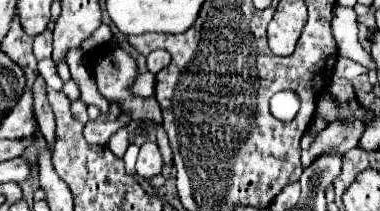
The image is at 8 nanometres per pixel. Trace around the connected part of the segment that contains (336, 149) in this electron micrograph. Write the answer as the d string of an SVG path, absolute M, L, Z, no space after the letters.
M331 122L319 136L315 136L315 142L301 152L301 164L307 168L313 160L317 160L323 154L345 154L347 150L357 146L357 140L361 136L363 128L359 122L353 126L343 126L339 122Z

